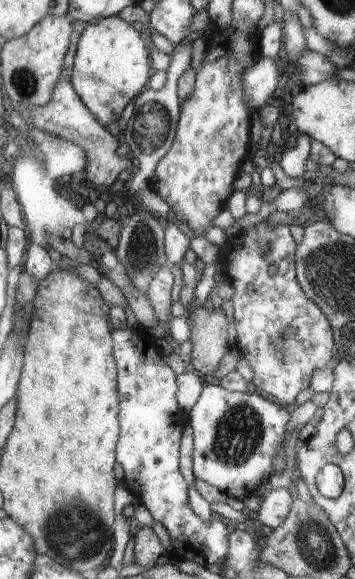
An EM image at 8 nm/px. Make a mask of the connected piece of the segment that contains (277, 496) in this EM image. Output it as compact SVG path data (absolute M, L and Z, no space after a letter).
M287 489L270 490L263 497L259 511L252 516L258 518L263 525L276 529L288 517L292 500L292 495Z

